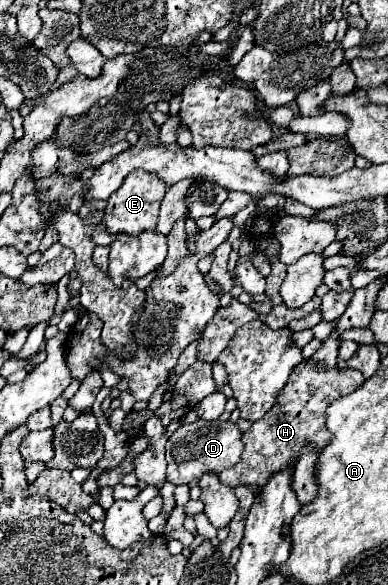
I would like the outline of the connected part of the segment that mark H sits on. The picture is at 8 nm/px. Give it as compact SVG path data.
M312 361L300 363L290 375L282 393L278 393L278 401L274 403L270 413L260 421L252 423L248 431L242 431L242 443L244 443L242 457L238 465L226 469L220 475L220 481L232 489L246 485L256 495L262 493L262 485L266 485L270 473L278 473L278 469L286 469L290 461L298 461L304 445L312 445L316 453L322 453L322 449L330 443L330 431L326 429L326 417L324 417L326 407L332 401L362 387L364 381L366 379L362 377L362 373L354 369L334 367L318 371L316 363Z

